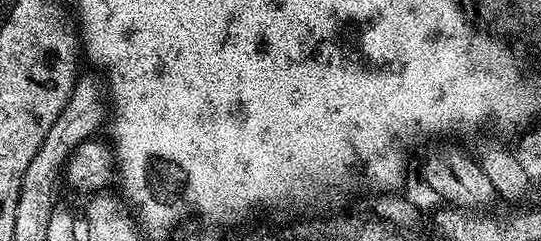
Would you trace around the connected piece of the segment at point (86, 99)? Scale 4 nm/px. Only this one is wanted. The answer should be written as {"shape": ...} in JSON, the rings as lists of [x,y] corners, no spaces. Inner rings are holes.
{"shape":[[[97,69],[82,72],[73,86],[71,97],[63,109],[63,113],[52,123],[47,131],[47,137],[31,159],[30,165],[20,181],[20,195],[17,205],[35,205],[35,203],[55,203],[55,187],[60,180],[63,168],[68,163],[69,156],[79,144],[92,138],[109,115],[109,105],[105,86],[106,76]]]}

